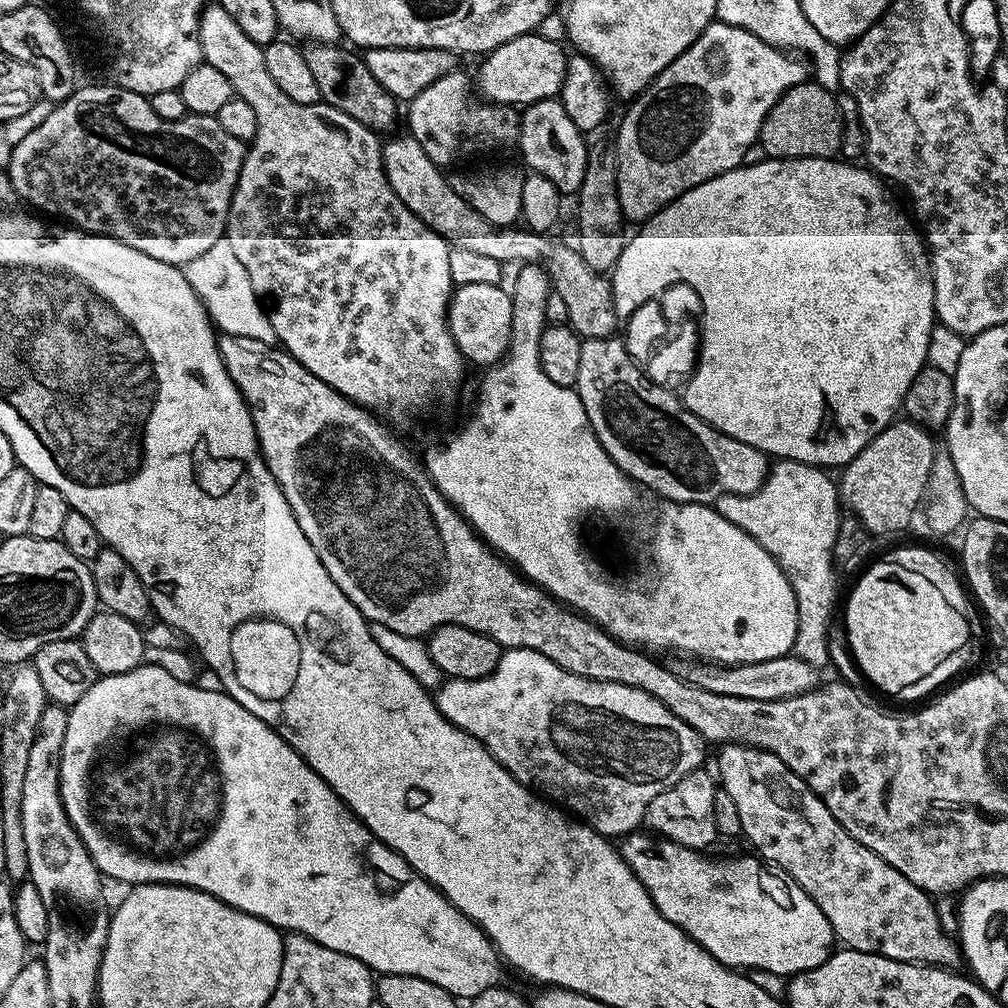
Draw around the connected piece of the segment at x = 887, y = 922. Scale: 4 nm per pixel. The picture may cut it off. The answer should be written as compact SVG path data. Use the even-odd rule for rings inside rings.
M725 744L719 752L719 783L726 794L734 798L734 806L738 806L738 815L742 817L742 833L756 847L755 855L785 872L791 880L798 882L798 886L802 886L802 890L806 890L806 894L810 894L810 898L814 898L814 902L818 902L818 910L826 914L833 937L843 947L873 952L907 964L926 964L949 970L961 963L962 953L957 941L944 933L940 916L932 905L933 897L914 886L914 882L894 870L894 866L878 858L874 850L855 840L816 797L814 790L810 790L810 786L802 782L786 762L782 762L782 758L750 744Z

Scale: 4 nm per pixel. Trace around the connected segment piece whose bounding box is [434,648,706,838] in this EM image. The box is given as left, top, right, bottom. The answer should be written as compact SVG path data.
M510 648L501 651L498 666L486 678L445 679L444 683L435 689L434 699L440 713L450 723L469 732L474 738L478 738L478 742L482 742L488 753L518 782L522 782L533 792L549 801L555 802L561 809L567 810L573 817L591 826L595 832L601 832L603 836L609 838L623 838L628 833L637 831L644 824L644 815L650 802L654 802L654 798L658 798L662 790L670 790L674 782L678 782L686 774L701 767L700 759L704 756L704 748L706 749L705 741L701 740L700 735L693 728L686 722L682 722L682 718L675 716L662 702L658 702L658 698L646 694L646 690L638 690L634 686L622 686L618 682L598 682L590 678L582 678L578 674L570 674L562 670L562 666L550 662L550 658L525 648Z

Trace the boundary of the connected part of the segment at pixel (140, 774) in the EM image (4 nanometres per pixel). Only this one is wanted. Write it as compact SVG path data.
M145 662L126 674L100 676L94 686L90 686L90 690L86 690L86 694L82 694L82 698L68 708L66 742L62 742L60 755L60 793L62 806L101 877L121 880L124 886L181 884L187 888L197 888L232 908L270 922L285 933L300 932L322 946L330 946L330 950L338 950L338 954L350 954L350 958L358 958L358 962L372 969L373 973L410 974L426 978L426 982L442 986L442 990L457 998L477 996L482 994L482 990L495 988L501 983L502 961L496 947L488 941L487 934L473 920L466 918L466 914L459 912L430 881L419 876L399 854L390 850L390 846L377 838L269 724L254 718L250 710L243 708L223 690L202 690L195 683L188 681L187 684L174 673L151 662Z

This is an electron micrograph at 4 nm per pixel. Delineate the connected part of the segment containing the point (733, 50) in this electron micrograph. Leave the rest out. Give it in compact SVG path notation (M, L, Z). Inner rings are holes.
M719 22L708 24L706 30L702 30L699 38L681 56L674 58L674 62L670 62L670 66L666 66L666 70L662 70L662 74L658 74L652 79L652 83L627 105L627 108L629 107L628 113L620 120L620 129L616 132L614 143L616 145L616 157L618 158L618 202L624 211L625 221L640 220L639 222L647 222L657 212L664 211L667 204L672 204L679 196L686 194L686 190L690 190L702 182L710 182L718 174L735 172L737 168L744 164L746 150L750 150L750 146L759 141L762 122L766 118L766 114L770 114L774 102L778 102L778 98L782 98L782 94L786 94L786 90L805 83L809 76L809 65L799 55L789 54L779 48L770 46L766 42L762 42L762 38L750 34L744 28Z

